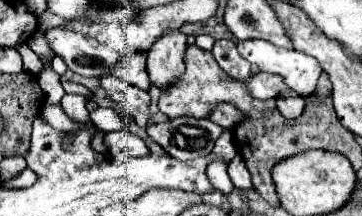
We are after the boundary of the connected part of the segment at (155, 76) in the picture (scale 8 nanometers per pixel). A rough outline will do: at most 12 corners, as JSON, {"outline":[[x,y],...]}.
{"outline":[[175,29],[147,55],[151,85],[165,91],[185,71],[187,37]]}

